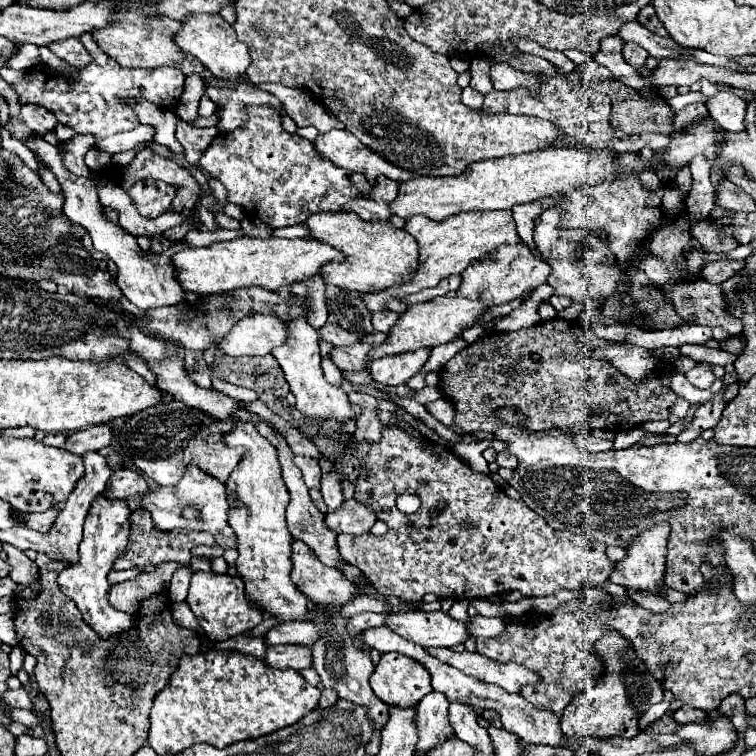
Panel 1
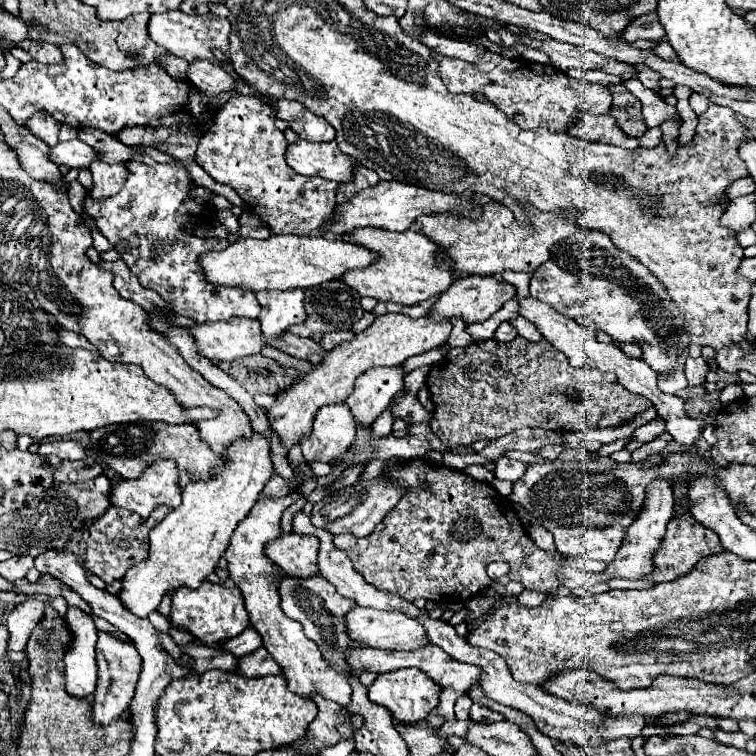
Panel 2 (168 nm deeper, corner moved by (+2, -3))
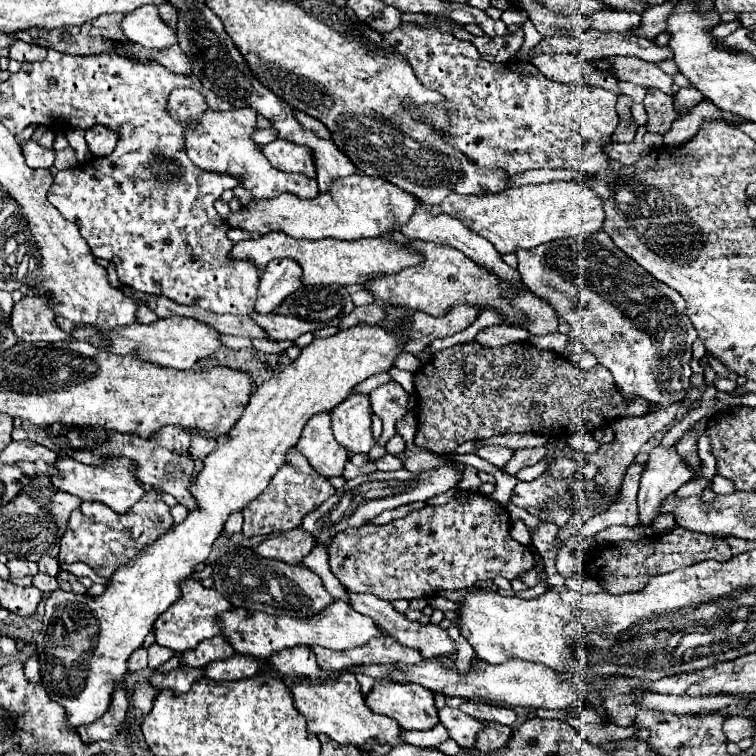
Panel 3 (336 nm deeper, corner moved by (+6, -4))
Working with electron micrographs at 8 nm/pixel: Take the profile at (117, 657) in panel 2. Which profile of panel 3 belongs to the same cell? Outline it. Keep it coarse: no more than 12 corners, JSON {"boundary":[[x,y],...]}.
{"boundary":[[126,682],[112,692],[108,712],[80,726],[84,742],[110,740],[128,712]]}

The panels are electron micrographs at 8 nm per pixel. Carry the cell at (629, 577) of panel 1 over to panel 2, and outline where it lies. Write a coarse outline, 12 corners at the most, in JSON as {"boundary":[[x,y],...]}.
{"boundary":[[648,485],[636,523],[624,533],[616,559],[594,583],[640,579],[654,567],[666,523],[674,487]]}

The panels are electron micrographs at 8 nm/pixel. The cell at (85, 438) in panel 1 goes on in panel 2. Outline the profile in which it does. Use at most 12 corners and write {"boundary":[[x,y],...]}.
{"boundary":[[42,441],[36,453],[60,459],[86,457],[76,441]]}

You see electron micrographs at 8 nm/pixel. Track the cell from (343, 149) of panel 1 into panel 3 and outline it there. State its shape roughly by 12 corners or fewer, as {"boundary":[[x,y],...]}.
{"boundary":[[288,140],[262,144],[282,172],[316,178],[314,152]]}

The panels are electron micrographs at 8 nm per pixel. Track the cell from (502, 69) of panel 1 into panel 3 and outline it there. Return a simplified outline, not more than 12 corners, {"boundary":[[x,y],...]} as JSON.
{"boundary":[[406,22],[384,38],[480,166],[608,168],[612,90]]}

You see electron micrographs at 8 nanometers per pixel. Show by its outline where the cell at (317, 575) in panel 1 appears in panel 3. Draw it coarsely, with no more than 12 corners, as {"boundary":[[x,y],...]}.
{"boundary":[[302,528],[262,540],[254,552],[300,566],[312,552]]}

